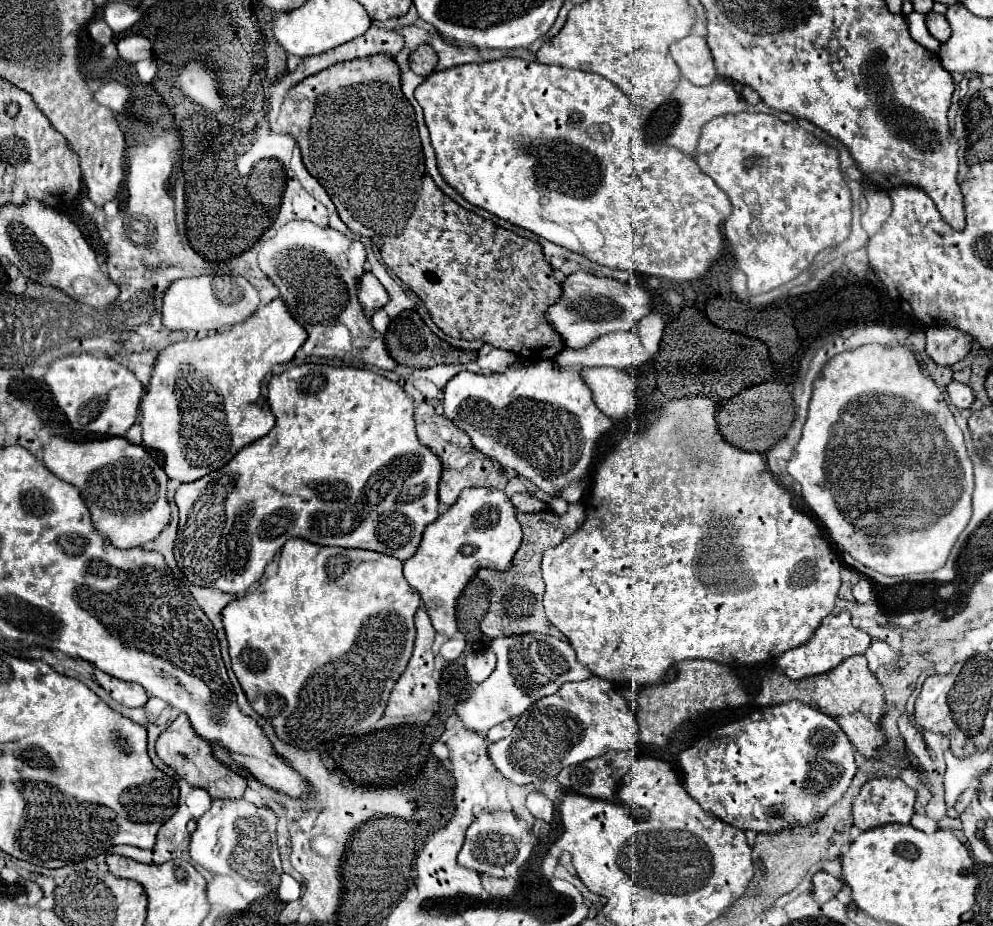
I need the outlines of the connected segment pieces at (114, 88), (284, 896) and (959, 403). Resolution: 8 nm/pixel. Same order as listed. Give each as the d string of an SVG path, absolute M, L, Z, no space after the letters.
M109 80L95 92L95 100L99 100L103 106L109 106L115 112L121 112L121 108L127 104L127 98L129 98L129 88L117 80Z
M283 874L281 876L281 884L279 884L279 900L281 902L299 900L299 892L301 892L299 882L295 878L291 878L289 874Z
M955 380L947 386L947 396L953 402L953 406L957 406L959 410L969 408L973 404L973 400L975 400L973 390L967 384L961 384L961 382L955 382Z

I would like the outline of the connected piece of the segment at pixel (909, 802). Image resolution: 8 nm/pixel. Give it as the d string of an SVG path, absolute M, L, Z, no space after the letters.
M871 778L853 802L853 824L859 830L871 830L889 822L909 824L913 816L915 790L901 778Z

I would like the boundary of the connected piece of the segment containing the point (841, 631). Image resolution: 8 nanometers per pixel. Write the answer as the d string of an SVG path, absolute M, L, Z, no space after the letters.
M841 610L839 614L829 614L821 622L821 626L817 628L817 632L813 634L813 638L807 644L781 654L777 658L777 664L779 664L779 668L783 668L783 672L787 674L787 678L791 678L791 680L803 680L803 678L825 674L825 672L833 670L835 666L839 666L845 658L849 658L853 654L865 654L869 642L871 642L869 634L863 632L863 630L859 630L859 628L855 628L851 624L849 612Z

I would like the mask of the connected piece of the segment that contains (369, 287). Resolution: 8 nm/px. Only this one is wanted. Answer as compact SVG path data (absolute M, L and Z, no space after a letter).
M363 272L357 286L359 286L357 288L357 298L359 298L365 312L379 310L389 302L387 290L383 288L383 284L371 272Z

